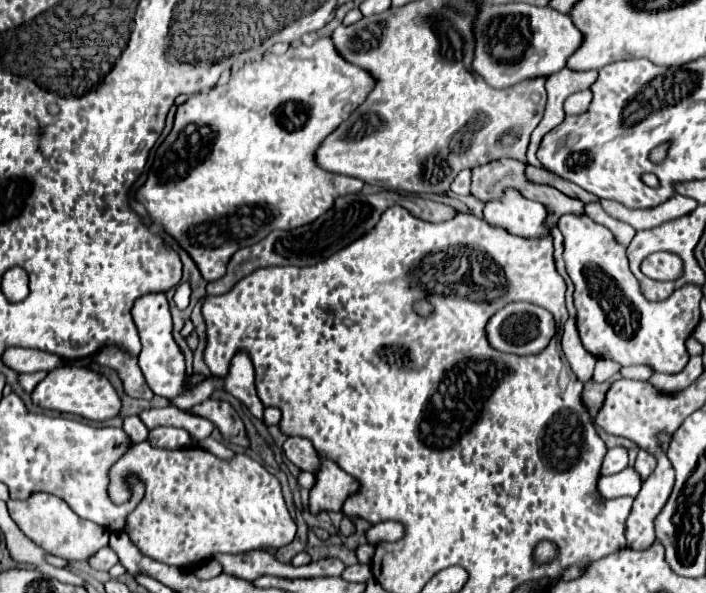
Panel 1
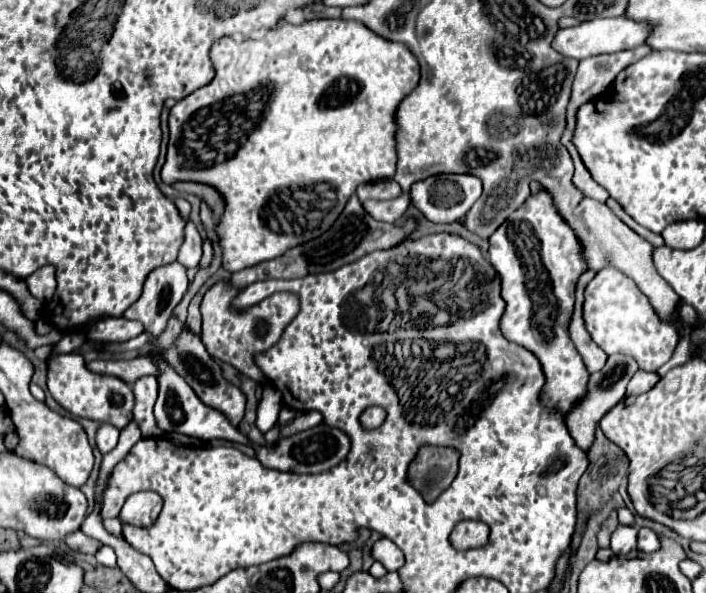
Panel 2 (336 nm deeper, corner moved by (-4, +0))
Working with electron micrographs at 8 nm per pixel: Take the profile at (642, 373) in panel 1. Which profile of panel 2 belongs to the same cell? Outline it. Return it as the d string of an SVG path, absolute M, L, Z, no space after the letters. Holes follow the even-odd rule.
M638 370L630 384L628 384L628 390L626 390L626 396L638 396L638 394L644 394L648 392L656 382L660 380L660 376L656 372L644 372L644 370Z

